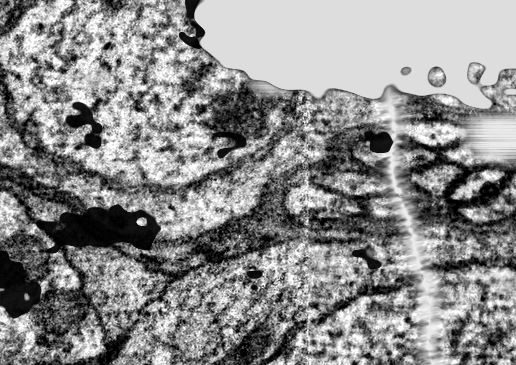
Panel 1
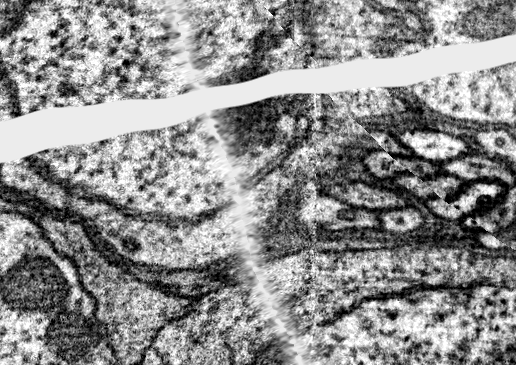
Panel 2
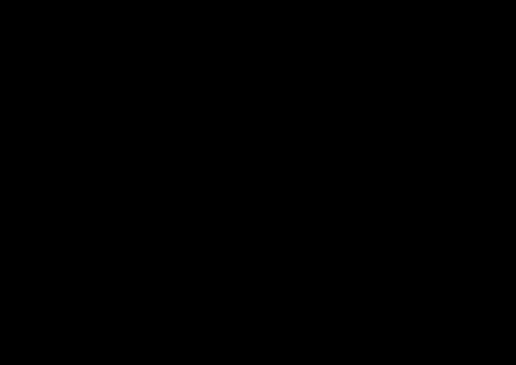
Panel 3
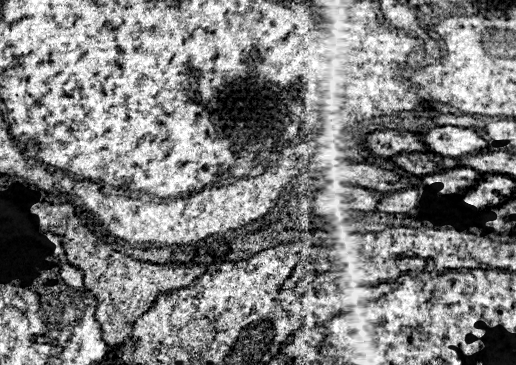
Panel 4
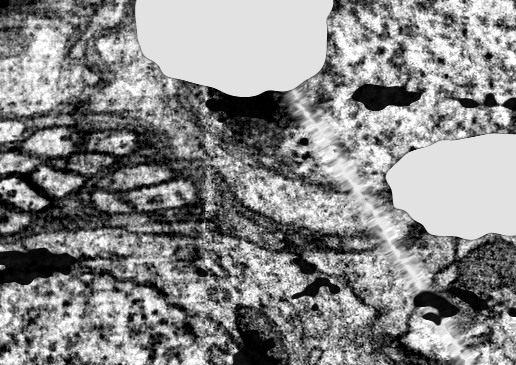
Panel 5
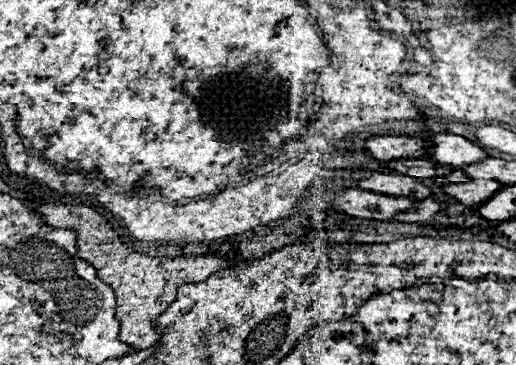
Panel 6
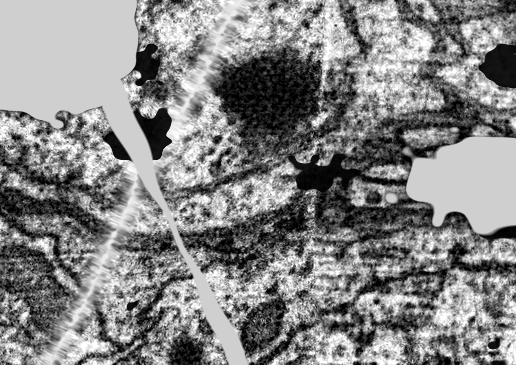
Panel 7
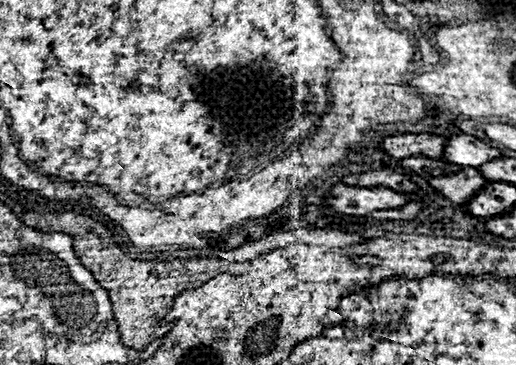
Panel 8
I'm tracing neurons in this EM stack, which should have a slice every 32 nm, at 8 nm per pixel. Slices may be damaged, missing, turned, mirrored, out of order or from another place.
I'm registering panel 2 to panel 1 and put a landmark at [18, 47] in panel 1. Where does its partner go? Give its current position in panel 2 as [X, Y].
[26, 47]

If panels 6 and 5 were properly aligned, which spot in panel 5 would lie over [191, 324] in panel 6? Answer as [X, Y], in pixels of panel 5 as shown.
[333, 317]

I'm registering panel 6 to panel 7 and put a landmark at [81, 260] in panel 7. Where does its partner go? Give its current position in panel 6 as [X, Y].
[100, 252]

